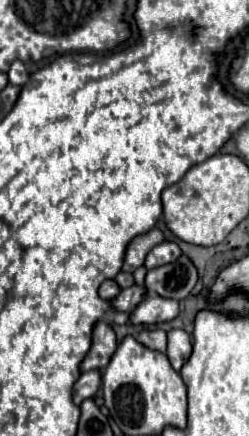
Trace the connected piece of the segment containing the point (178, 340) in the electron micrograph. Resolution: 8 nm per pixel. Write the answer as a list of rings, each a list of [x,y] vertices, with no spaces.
[[[169,330],[169,346],[167,346],[167,358],[173,366],[173,370],[181,370],[183,364],[189,360],[189,354],[193,352],[191,336],[185,330]]]

